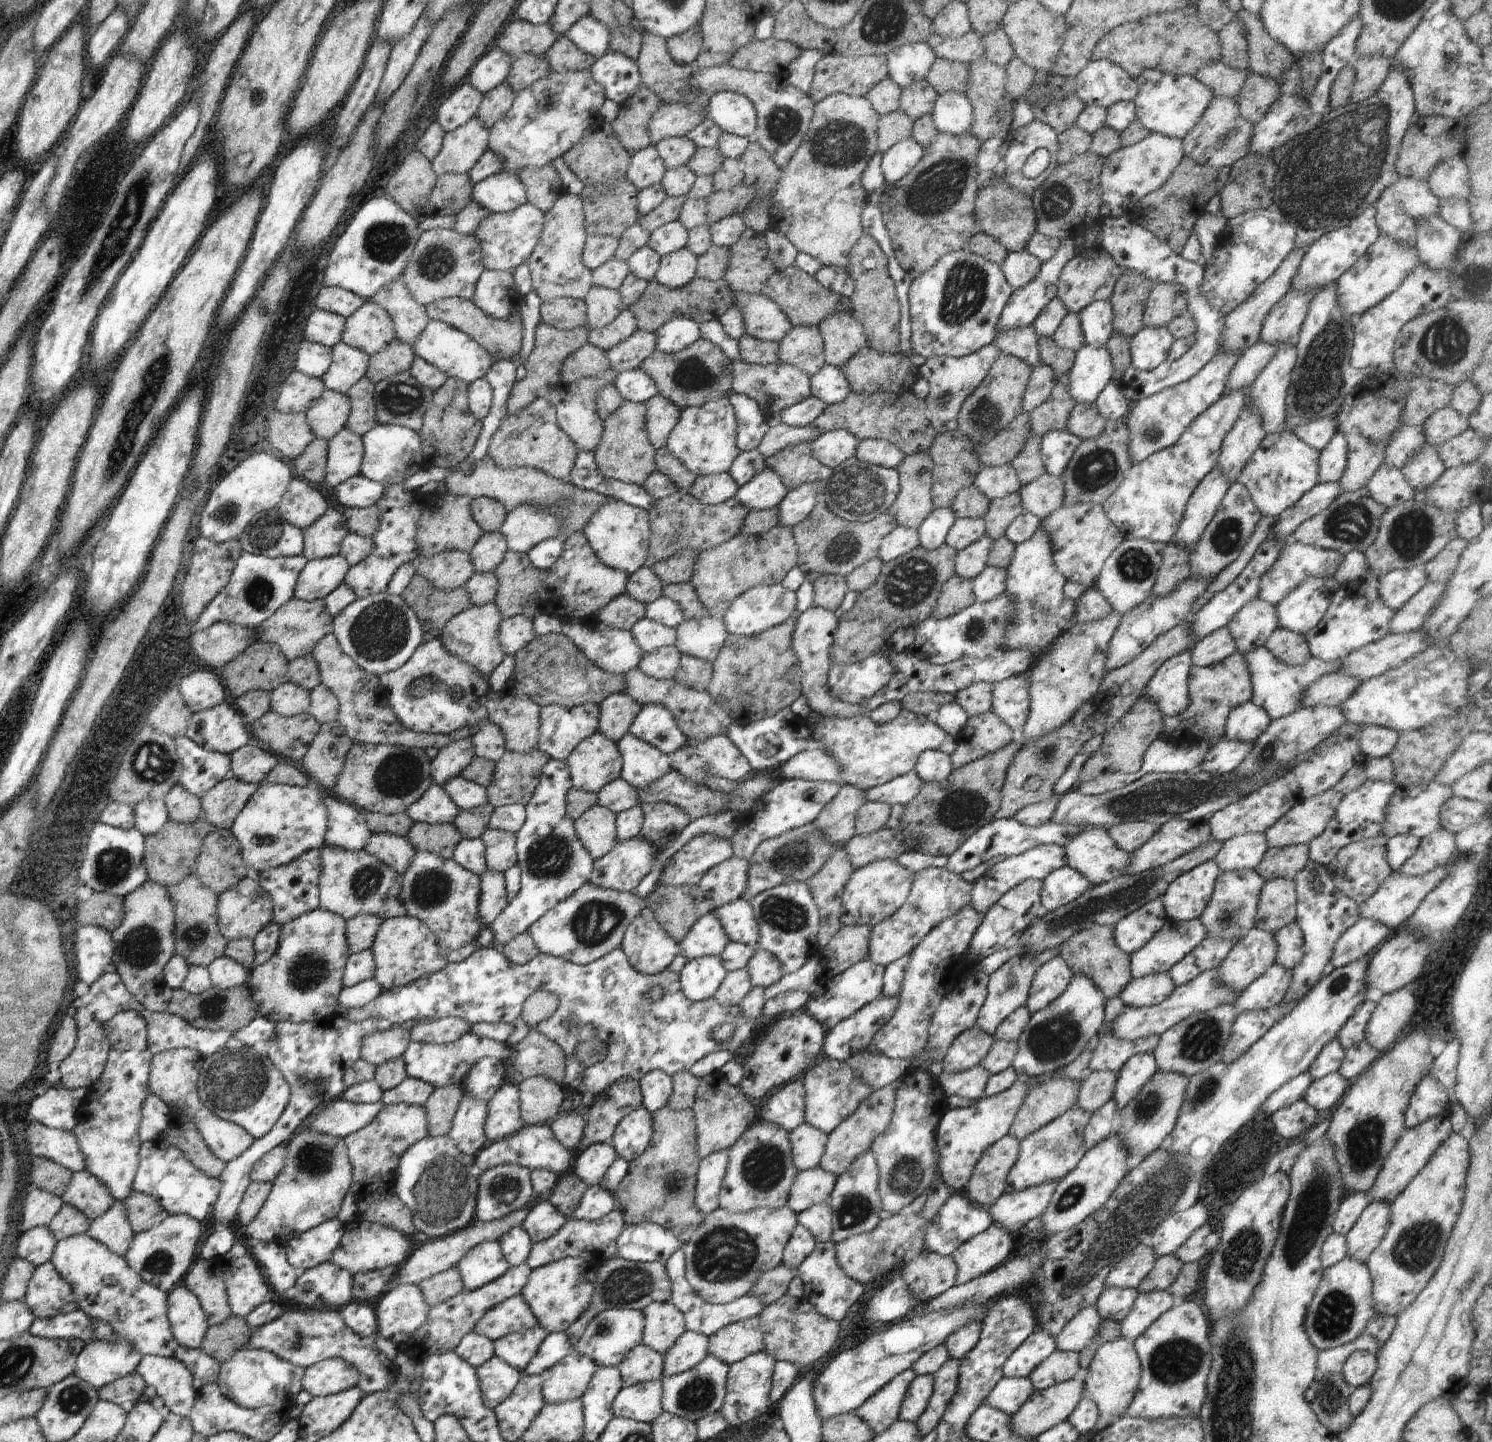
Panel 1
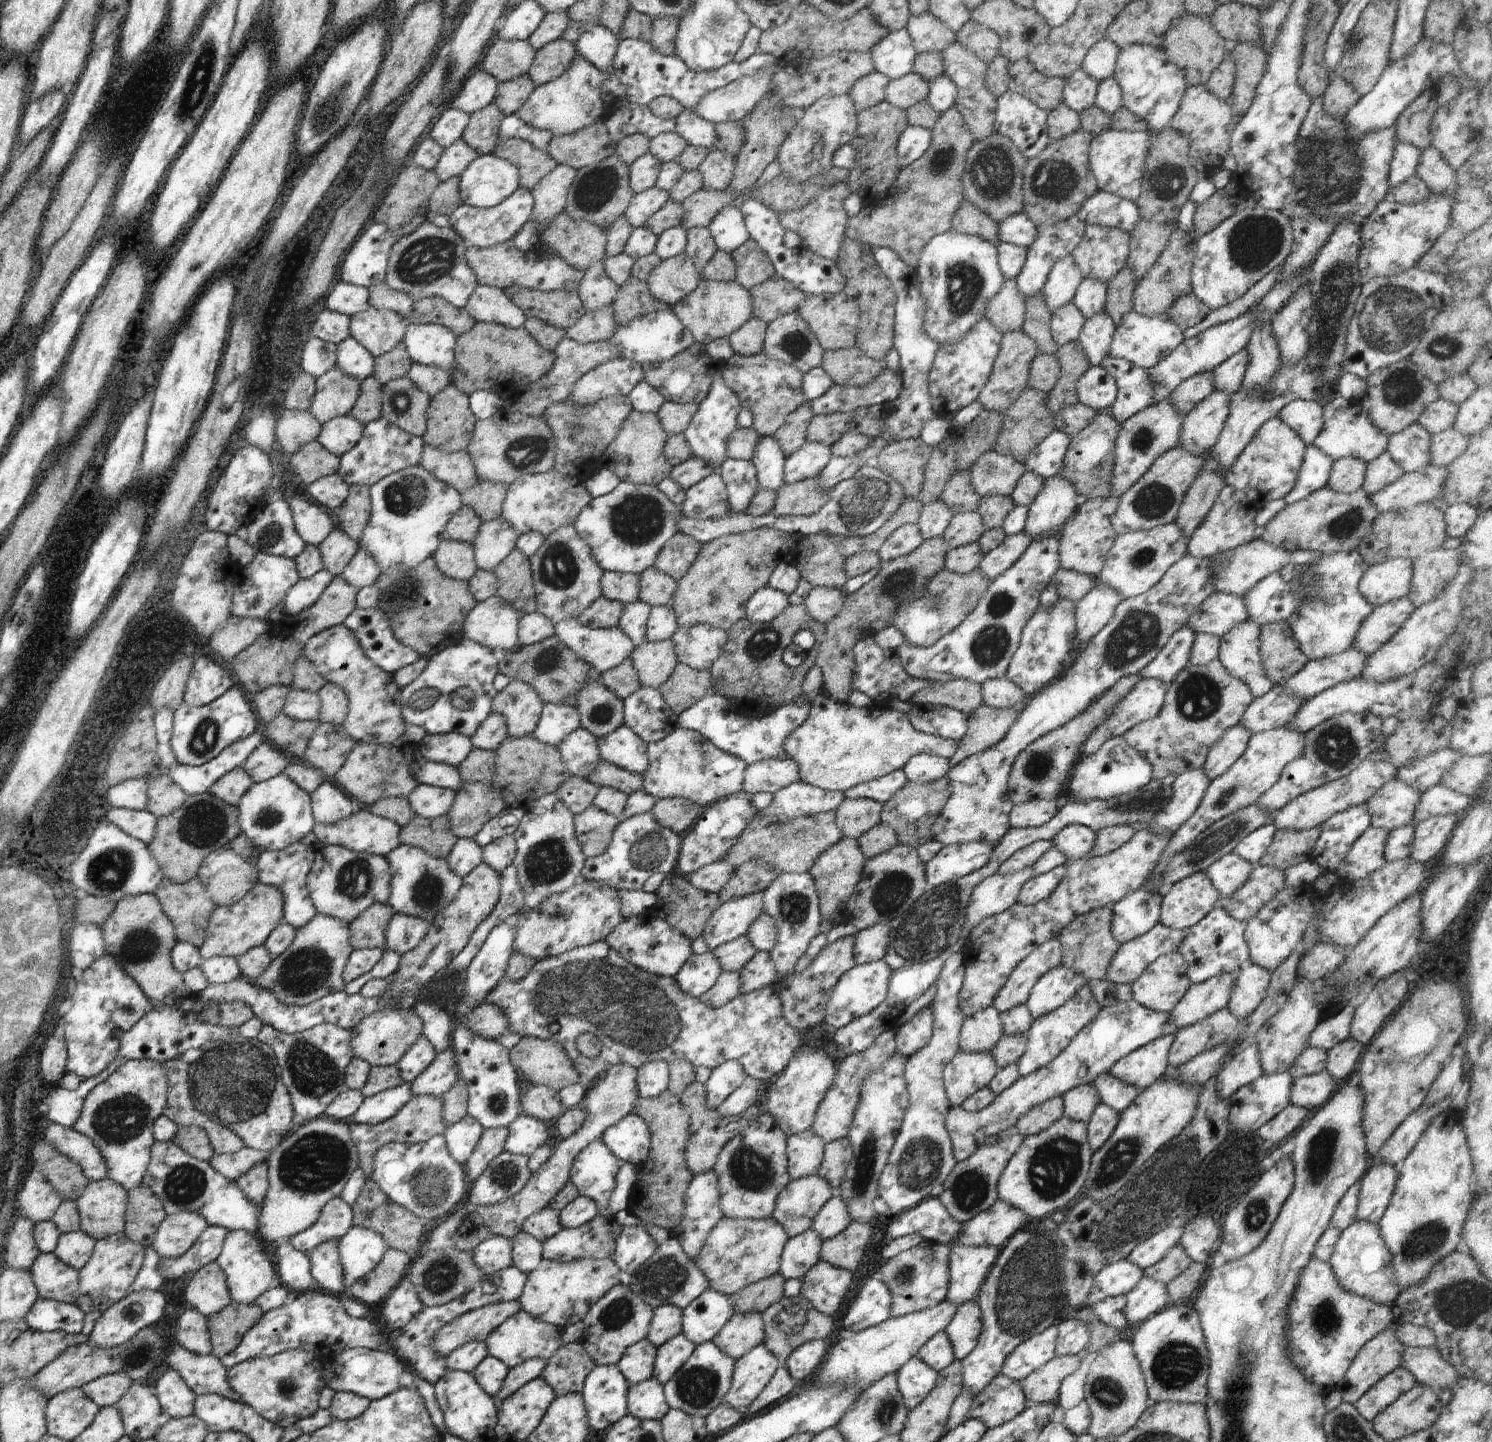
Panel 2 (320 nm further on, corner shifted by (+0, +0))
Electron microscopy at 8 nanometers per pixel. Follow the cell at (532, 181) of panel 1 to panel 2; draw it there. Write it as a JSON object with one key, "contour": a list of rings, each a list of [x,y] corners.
{"contour":[[[511,138],[500,141],[492,154],[513,164],[519,172],[519,186],[529,191],[538,181],[556,168],[557,162],[528,141]]]}

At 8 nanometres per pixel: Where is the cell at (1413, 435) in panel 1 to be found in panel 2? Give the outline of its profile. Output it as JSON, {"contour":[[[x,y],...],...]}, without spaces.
{"contour":[[[1333,394],[1322,407],[1323,427],[1312,445],[1325,452],[1333,461],[1354,457],[1369,463],[1387,450],[1389,436],[1376,428],[1366,414],[1360,413],[1358,402]]]}

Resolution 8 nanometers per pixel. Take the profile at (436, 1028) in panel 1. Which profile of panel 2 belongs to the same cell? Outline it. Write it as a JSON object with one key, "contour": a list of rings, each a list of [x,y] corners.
{"contour":[[[482,1003],[477,1007],[474,1007],[464,1019],[462,1019],[460,1016],[460,1021],[462,1021],[470,1030],[472,1030],[475,1035],[480,1035],[487,1039],[496,1040],[499,1036],[506,1035],[510,1031],[507,1024],[506,1015],[503,1015],[503,1012],[494,1003]]]}

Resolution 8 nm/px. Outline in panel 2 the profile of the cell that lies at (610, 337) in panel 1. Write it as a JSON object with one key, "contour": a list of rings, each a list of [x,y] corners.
{"contour":[[[611,305],[600,310],[586,311],[580,320],[565,329],[566,338],[579,343],[607,341],[617,330],[614,311]]]}

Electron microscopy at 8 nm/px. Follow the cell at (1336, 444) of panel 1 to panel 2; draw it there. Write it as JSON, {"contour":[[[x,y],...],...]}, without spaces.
{"contour":[[[1307,445],[1294,488],[1283,498],[1287,505],[1326,487],[1334,461],[1318,447]]]}

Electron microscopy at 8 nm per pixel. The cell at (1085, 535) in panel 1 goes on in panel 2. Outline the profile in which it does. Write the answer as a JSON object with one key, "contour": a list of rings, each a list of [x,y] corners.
{"contour":[[[1110,496],[1086,499],[1078,504],[1072,520],[1063,526],[1059,540],[1059,559],[1063,569],[1098,579],[1117,535],[1111,525],[1111,516],[1116,512],[1118,505],[1119,498]]]}

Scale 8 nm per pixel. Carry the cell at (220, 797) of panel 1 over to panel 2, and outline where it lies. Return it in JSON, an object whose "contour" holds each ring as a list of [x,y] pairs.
{"contour":[[[238,767],[214,782],[208,789],[208,793],[213,794],[225,803],[237,806],[242,796],[250,790],[252,785],[253,782],[248,773],[242,767]]]}

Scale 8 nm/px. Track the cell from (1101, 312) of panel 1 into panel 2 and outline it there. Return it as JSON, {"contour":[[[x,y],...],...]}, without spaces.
{"contour":[[[1084,277],[1072,299],[1085,319],[1104,311],[1106,301],[1107,283],[1096,277]]]}

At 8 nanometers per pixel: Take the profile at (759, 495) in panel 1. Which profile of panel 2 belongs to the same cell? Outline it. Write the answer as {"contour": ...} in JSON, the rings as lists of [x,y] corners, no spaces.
{"contour":[[[770,435],[760,436],[751,461],[757,470],[757,481],[762,489],[777,490],[783,481],[785,454],[778,441]]]}

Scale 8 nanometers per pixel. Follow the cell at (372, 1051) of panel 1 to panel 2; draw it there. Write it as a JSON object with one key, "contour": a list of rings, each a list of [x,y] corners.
{"contour":[[[390,1006],[363,1018],[351,1029],[351,1045],[353,1053],[371,1067],[387,1067],[395,1065],[422,1034],[423,1022],[413,1009]]]}

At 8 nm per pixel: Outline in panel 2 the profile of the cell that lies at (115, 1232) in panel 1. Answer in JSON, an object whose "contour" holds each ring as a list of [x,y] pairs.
{"contour":[[[123,1234],[96,1241],[90,1260],[79,1270],[77,1307],[81,1308],[83,1313],[103,1313],[110,1305],[122,1300],[129,1294],[132,1284],[139,1280],[144,1261],[145,1248]]]}

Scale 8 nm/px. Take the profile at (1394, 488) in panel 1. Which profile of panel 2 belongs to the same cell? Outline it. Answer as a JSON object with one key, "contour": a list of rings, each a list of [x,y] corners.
{"contour":[[[1386,450],[1378,458],[1367,463],[1367,469],[1362,488],[1368,493],[1375,493],[1396,482],[1403,475],[1400,465]]]}

